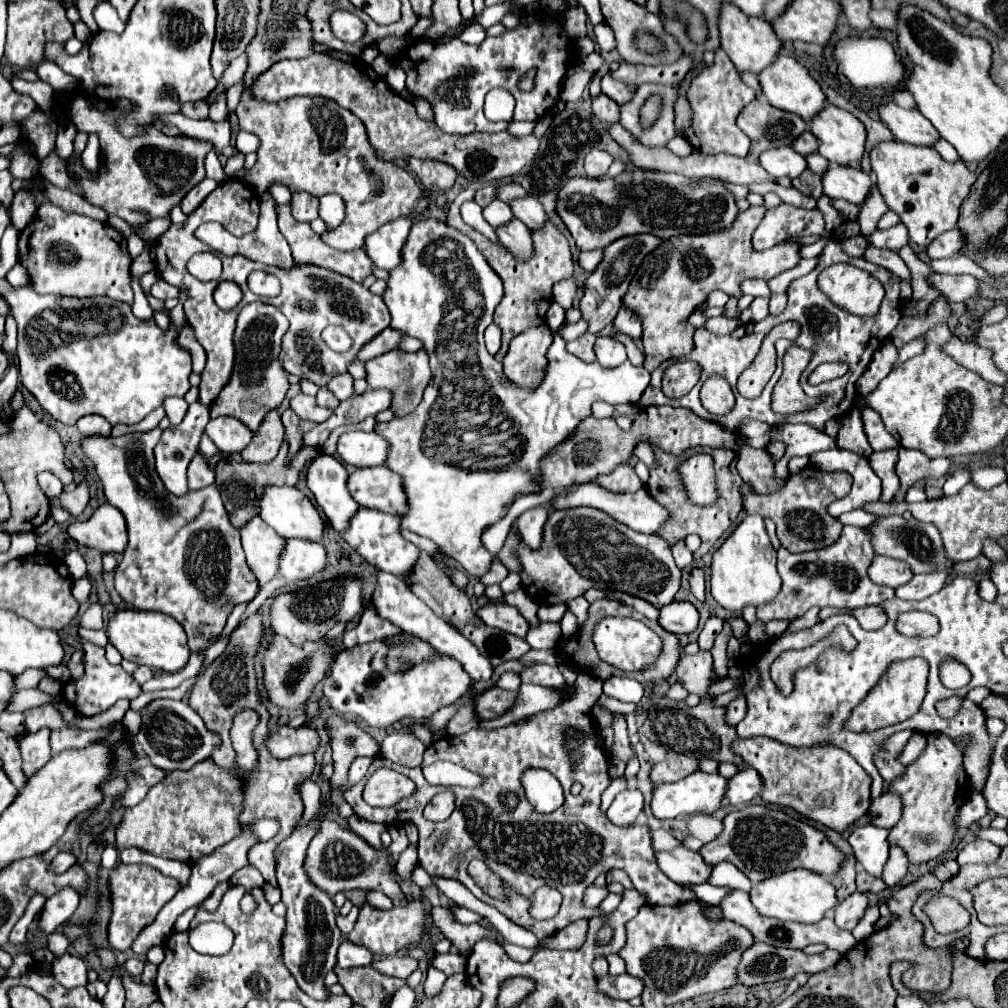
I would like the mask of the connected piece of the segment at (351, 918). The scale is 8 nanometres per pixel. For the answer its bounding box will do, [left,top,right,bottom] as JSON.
[276,808,358,1000]

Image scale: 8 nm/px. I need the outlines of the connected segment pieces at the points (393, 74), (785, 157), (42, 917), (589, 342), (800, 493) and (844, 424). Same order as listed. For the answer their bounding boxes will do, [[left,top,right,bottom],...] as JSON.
[[384,66,406,92],[760,146,808,178],[38,888,80,934],[566,334,598,362],[742,466,852,552],[836,408,873,458]]

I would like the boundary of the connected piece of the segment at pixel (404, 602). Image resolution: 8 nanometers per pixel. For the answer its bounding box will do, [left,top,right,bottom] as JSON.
[372,570,492,680]

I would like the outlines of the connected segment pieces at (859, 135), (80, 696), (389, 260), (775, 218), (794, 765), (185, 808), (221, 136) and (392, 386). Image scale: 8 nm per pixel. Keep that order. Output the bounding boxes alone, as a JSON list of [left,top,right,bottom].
[[812,106,866,166],[62,640,142,716],[366,218,410,270],[752,204,824,250],[732,738,870,832],[116,760,242,864],[154,112,238,158],[366,349,432,418]]

